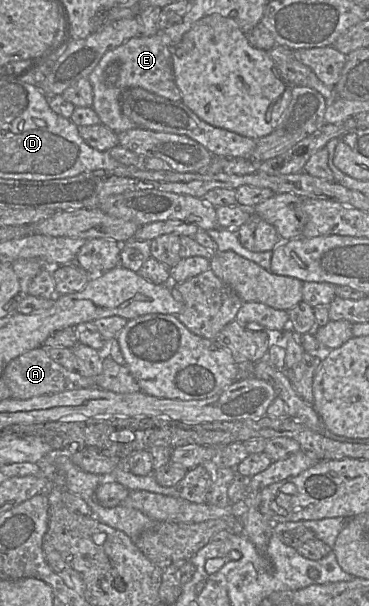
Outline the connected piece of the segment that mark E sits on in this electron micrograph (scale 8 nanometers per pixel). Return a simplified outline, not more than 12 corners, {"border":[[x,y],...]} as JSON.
{"border":[[161,33],[106,52],[89,74],[92,108],[115,133],[138,128],[120,95],[182,100]]}

